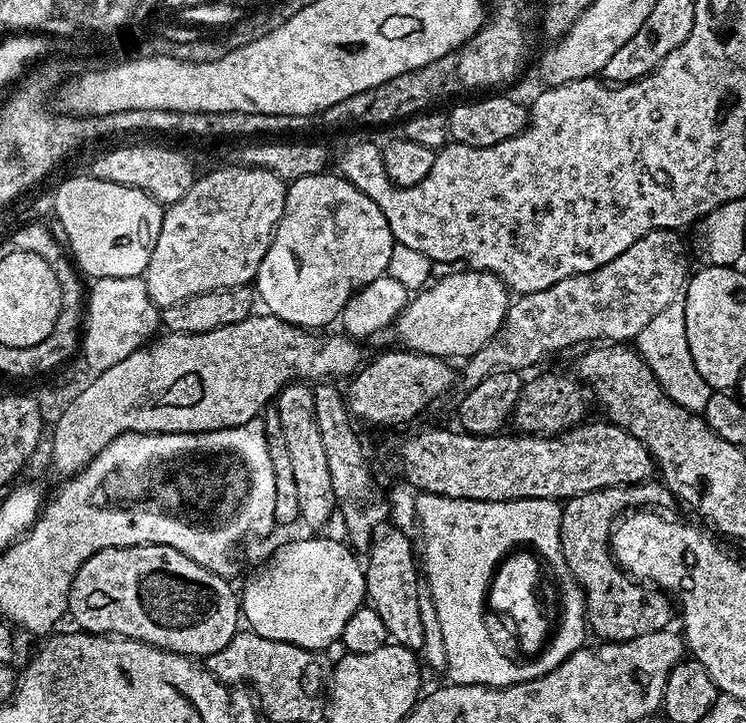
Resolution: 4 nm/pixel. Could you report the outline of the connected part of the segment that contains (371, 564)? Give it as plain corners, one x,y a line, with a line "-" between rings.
384,530
367,549
368,564
363,565
366,582
366,600
382,618
389,637
404,648
419,650
422,646
422,618
418,611
418,598
422,591
422,578
418,573
418,556
412,553
412,544
404,532

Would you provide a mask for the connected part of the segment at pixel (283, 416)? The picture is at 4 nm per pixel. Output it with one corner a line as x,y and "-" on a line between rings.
293,382
285,385
276,395
274,411
278,414
278,422
282,426
282,438
286,438
286,447
290,453
290,463
294,469
294,482
298,485
298,510
300,520
308,523
312,530
320,530
324,523
337,511
334,498
334,486
330,482
330,465
326,463
326,450
322,447
322,430
318,430
318,418
314,410
312,389
307,383

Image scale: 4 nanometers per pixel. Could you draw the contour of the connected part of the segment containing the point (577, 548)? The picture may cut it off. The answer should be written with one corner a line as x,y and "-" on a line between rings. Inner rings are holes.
645,482
623,488
605,488
604,491
594,490
563,501
560,518
560,538
564,542
562,564
566,571
574,574
574,578
580,581
580,587
584,589
589,629
604,636
600,638
605,641
633,640
635,636
650,634
653,630
664,630
671,625
668,624
672,620
668,611
671,608
673,611
673,601
671,604
667,595
629,576
606,547
621,514
641,506
660,506
656,504
664,504
667,500
670,500
670,493
663,483

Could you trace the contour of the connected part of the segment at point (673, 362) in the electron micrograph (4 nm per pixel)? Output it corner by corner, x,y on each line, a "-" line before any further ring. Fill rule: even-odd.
675,302
666,306
657,317
650,320
649,325
635,338
634,344
641,358
650,366
654,378
658,378
665,394
678,406
691,412
703,413
714,389
708,385
706,378
702,378
702,374
698,374
694,358
690,358
683,303

